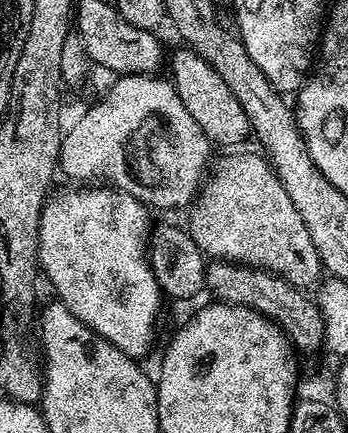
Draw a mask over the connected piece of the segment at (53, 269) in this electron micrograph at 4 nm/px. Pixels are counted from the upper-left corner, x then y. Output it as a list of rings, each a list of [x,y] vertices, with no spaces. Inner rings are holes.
[[[73,186],[70,192],[50,195],[41,207],[39,222],[39,250],[37,262],[40,271],[53,283],[60,303],[67,306],[88,328],[95,330],[111,346],[123,354],[142,358],[149,352],[156,334],[157,315],[161,312],[163,293],[153,273],[147,255],[147,241],[151,231],[150,209],[131,194],[118,192],[112,186]]]

